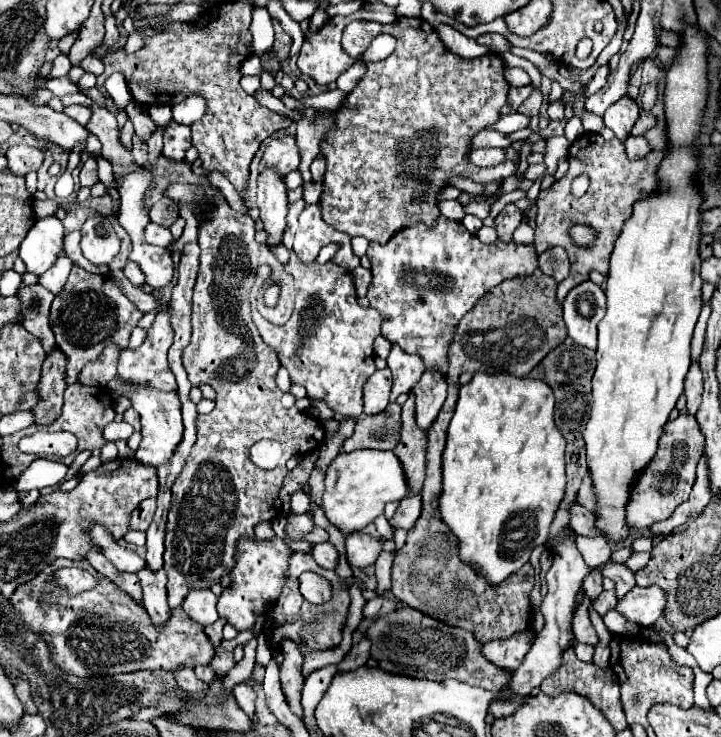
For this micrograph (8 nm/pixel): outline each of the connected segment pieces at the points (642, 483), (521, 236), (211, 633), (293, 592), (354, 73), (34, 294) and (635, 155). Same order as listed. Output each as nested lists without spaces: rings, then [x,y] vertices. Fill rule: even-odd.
[[[680,414],[676,420],[670,420],[664,426],[664,434],[658,444],[656,456],[632,484],[630,498],[626,504],[626,522],[630,528],[646,530],[654,522],[666,520],[672,514],[672,510],[688,498],[692,484],[696,480],[696,464],[702,456],[702,450],[704,434],[700,432],[700,426],[694,416]]]
[[[522,223],[513,233],[513,239],[517,244],[533,244],[534,240],[534,229],[532,229],[526,223]]]
[[[220,617],[218,620],[216,620],[216,622],[204,628],[206,635],[215,648],[218,648],[220,646],[223,639],[222,631],[225,625],[224,622],[225,620]]]
[[[296,552],[292,556],[292,580],[288,580],[288,586],[284,586],[284,594],[280,594],[280,598],[276,600],[276,606],[272,606],[272,610],[266,612],[266,622],[264,622],[264,634],[268,636],[268,640],[272,642],[274,648],[280,648],[280,642],[284,638],[294,640],[296,644],[308,644],[312,650],[326,650],[326,648],[334,648],[342,642],[342,630],[346,626],[346,618],[348,618],[348,608],[350,608],[350,592],[348,588],[352,584],[358,584],[362,590],[366,590],[364,582],[356,576],[346,578],[346,588],[344,588],[344,578],[340,578],[336,572],[330,570],[320,570],[320,566],[316,564],[316,560],[306,554],[306,552]],[[304,570],[314,570],[320,576],[324,576],[326,580],[330,580],[332,584],[332,600],[328,600],[326,604],[314,606],[310,604],[298,590],[298,576]]]
[[[356,62],[352,68],[348,68],[348,70],[336,80],[336,84],[338,84],[340,90],[352,92],[354,86],[356,86],[356,82],[360,82],[360,76],[362,76],[362,74],[366,74],[366,64]]]
[[[34,284],[34,286],[22,286],[16,292],[16,296],[20,300],[22,326],[44,342],[44,350],[52,350],[52,346],[56,344],[50,326],[50,306],[54,294],[48,292],[44,286]]]
[[[644,136],[626,138],[626,140],[624,140],[624,146],[626,146],[626,156],[628,156],[630,160],[638,160],[638,158],[642,158],[642,156],[646,156],[646,154],[650,152],[648,142],[646,142]]]

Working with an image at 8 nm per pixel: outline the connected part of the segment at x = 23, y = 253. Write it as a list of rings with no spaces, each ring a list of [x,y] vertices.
[[[56,216],[38,218],[20,244],[20,258],[32,274],[44,274],[54,266],[64,248],[64,226]]]

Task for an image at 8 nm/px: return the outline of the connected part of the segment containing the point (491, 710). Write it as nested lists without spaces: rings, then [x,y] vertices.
[[[402,606],[400,610],[378,618],[366,632],[372,640],[372,658],[378,660],[378,666],[392,674],[404,674],[412,678],[428,678],[428,680],[446,680],[456,678],[470,686],[484,688],[494,694],[504,694],[504,698],[496,698],[488,706],[488,714],[494,718],[504,718],[514,714],[528,696],[508,694],[508,684],[512,680],[512,672],[492,664],[482,654],[482,642],[468,630],[448,626],[440,620],[434,620],[422,614],[416,608]]]

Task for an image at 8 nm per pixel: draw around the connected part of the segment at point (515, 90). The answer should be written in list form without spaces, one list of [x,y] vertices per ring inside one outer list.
[[[532,86],[511,87],[508,93],[508,100],[501,108],[500,114],[507,115],[517,111],[522,102],[529,97],[532,91]]]

